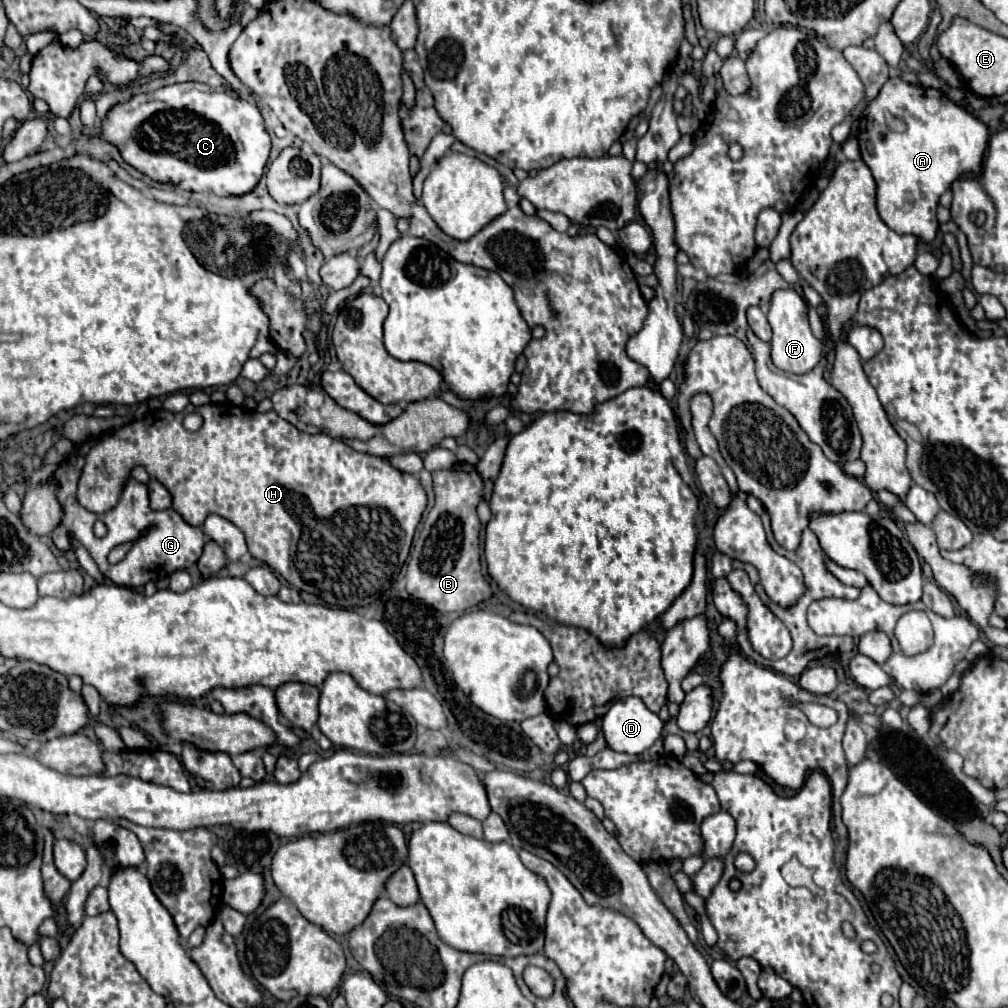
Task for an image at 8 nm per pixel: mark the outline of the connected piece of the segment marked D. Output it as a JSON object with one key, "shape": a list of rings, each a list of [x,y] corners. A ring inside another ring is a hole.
{"shape":[[[625,697],[609,707],[603,715],[603,733],[607,739],[607,747],[619,753],[643,753],[663,735],[665,721],[647,709],[647,705],[639,697]]]}

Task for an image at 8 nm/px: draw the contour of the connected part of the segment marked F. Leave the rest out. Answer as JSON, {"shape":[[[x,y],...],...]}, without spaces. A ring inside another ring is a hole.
{"shape":[[[781,289],[773,293],[771,299],[771,309],[769,309],[769,325],[773,329],[773,341],[771,341],[771,361],[775,367],[787,371],[787,373],[795,373],[795,375],[803,375],[809,373],[811,369],[815,369],[821,361],[821,353],[823,353],[823,345],[821,341],[813,335],[811,327],[809,327],[809,317],[807,317],[807,303],[803,301],[803,297],[793,291],[793,289]]]}

